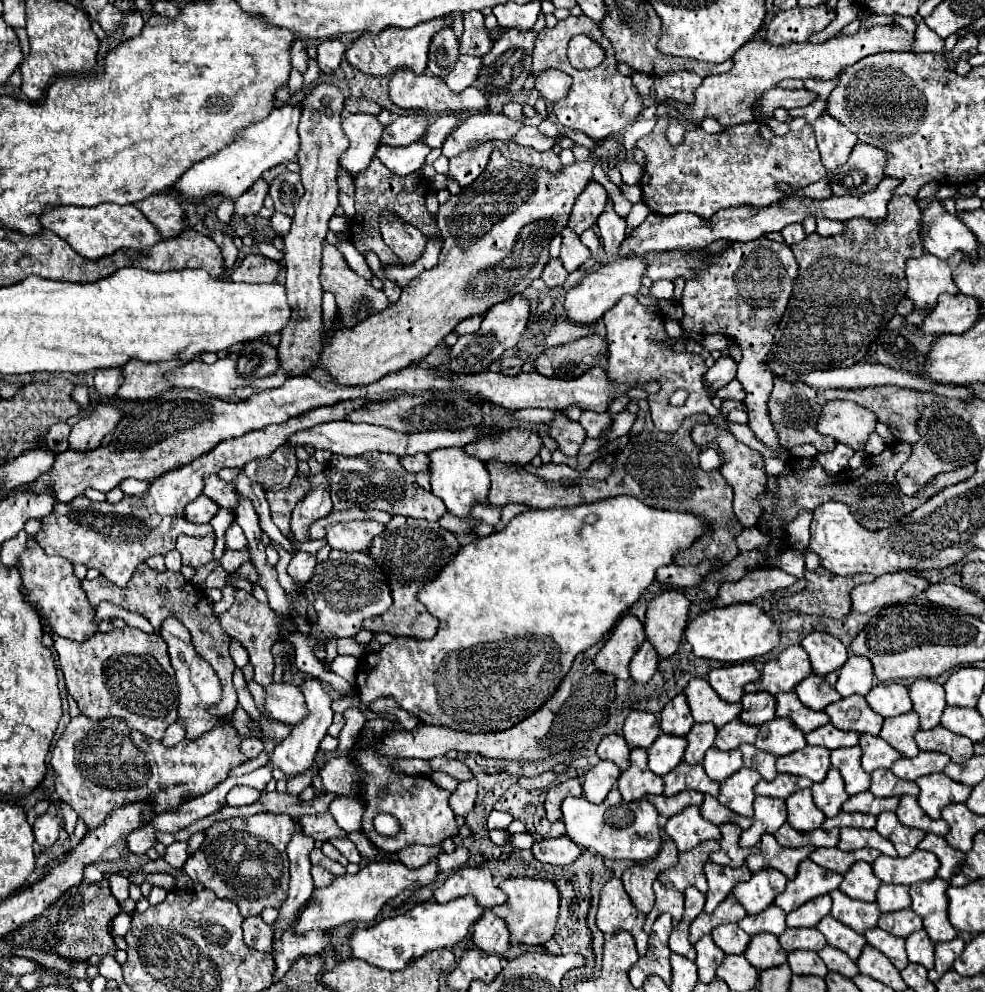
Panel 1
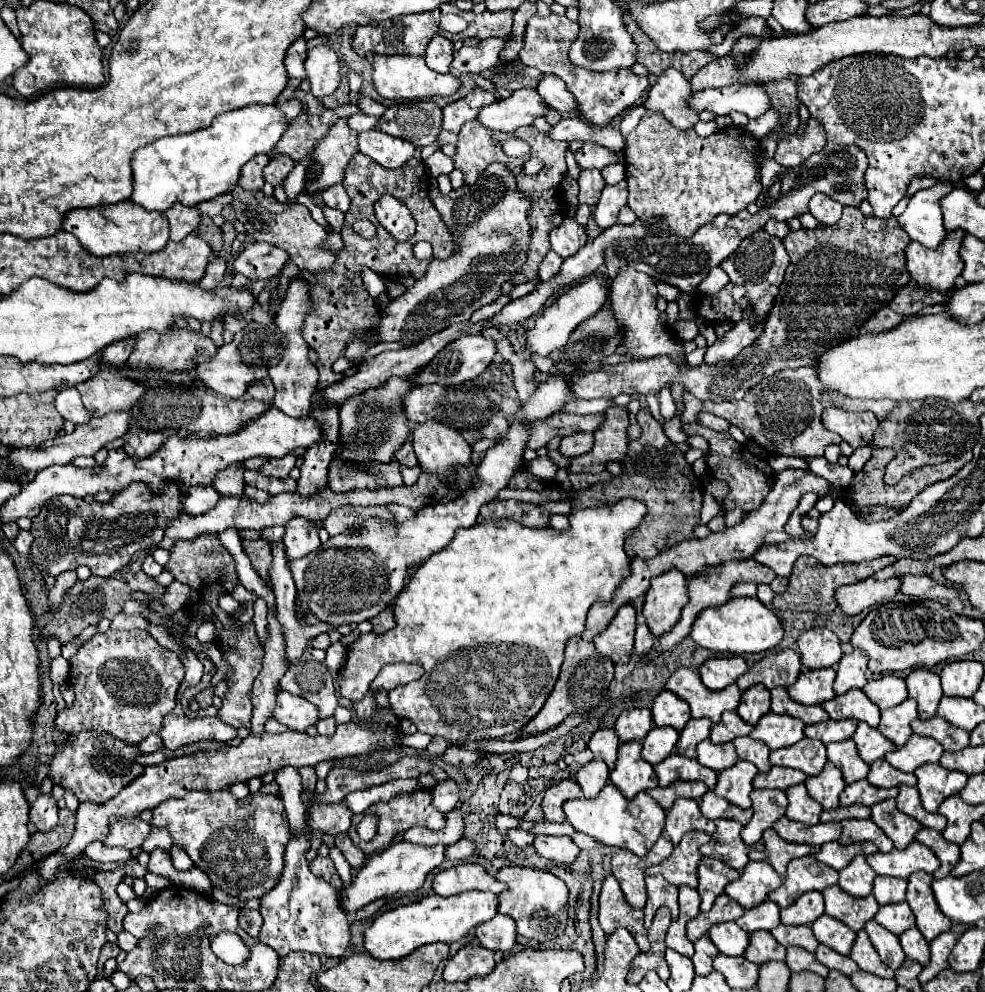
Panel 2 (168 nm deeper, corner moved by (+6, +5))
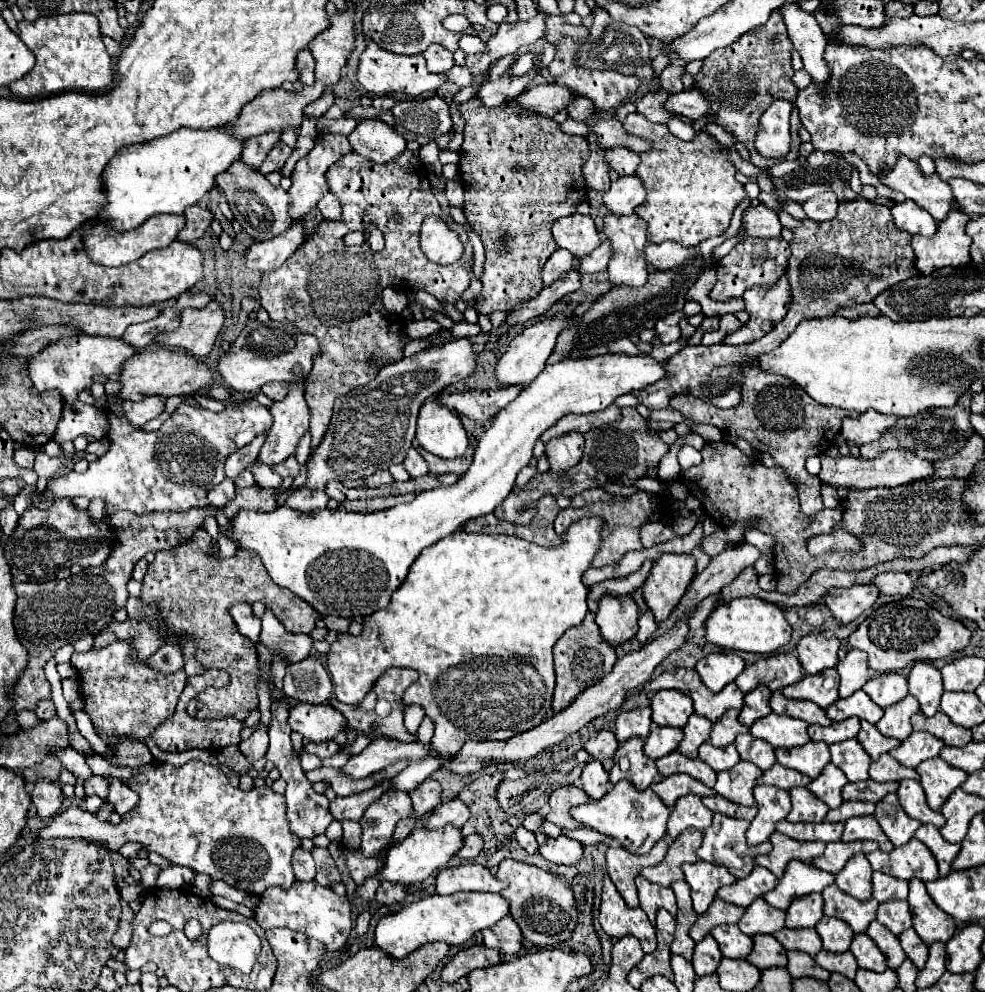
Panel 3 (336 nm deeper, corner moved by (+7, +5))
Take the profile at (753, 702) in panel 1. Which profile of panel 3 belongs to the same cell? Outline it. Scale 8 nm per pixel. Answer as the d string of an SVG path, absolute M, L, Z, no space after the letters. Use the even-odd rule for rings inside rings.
M757 686L755 690L747 692L747 694L745 694L745 704L743 704L741 714L739 714L741 724L751 726L755 720L771 714L769 696L771 696L771 690L765 688L765 686Z

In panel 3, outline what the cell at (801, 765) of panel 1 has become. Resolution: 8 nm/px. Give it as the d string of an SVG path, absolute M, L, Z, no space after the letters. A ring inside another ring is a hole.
M807 742L797 748L775 748L775 758L783 766L817 778L829 762L829 748L823 742Z

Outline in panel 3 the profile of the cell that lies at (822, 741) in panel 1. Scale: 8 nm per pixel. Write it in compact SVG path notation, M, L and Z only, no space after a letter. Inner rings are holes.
M847 718L843 722L833 722L831 726L809 726L809 736L813 742L825 742L825 744L833 744L833 742L843 742L849 738L855 738L859 732L859 718Z

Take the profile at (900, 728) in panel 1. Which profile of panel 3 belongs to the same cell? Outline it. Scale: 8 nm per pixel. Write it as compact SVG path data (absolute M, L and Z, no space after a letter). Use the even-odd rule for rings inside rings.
M905 696L901 702L885 708L883 718L877 722L877 730L889 738L905 740L913 728L909 718L919 712L919 702L913 696Z

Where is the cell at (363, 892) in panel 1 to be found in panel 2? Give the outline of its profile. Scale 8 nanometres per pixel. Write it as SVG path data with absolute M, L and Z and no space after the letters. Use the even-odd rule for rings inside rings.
M406 840L394 842L384 852L378 852L378 854L370 856L366 860L366 866L360 868L360 872L352 880L352 884L344 886L340 890L342 908L348 914L352 914L352 912L364 908L368 902L374 902L378 898L392 896L392 894L408 894L408 892L414 892L414 890L422 888L426 876L442 864L442 860L445 858L445 850L446 846L444 844L420 846L420 844L412 844L412 842L406 842Z

